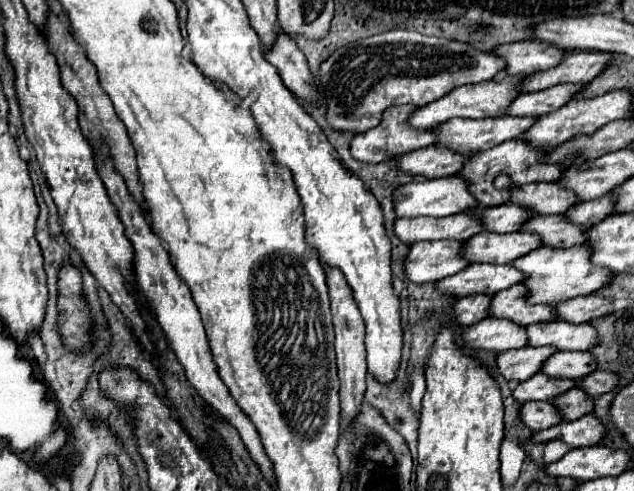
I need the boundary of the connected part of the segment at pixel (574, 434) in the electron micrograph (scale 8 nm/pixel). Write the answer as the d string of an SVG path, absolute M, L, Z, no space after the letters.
M584 415L576 421L562 421L550 429L532 435L534 443L548 443L552 439L564 441L568 447L596 445L604 435L604 425L594 415Z

